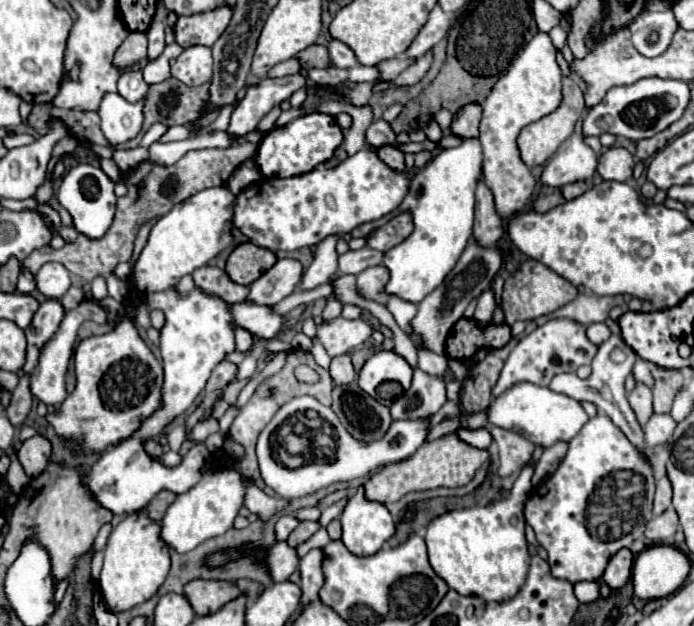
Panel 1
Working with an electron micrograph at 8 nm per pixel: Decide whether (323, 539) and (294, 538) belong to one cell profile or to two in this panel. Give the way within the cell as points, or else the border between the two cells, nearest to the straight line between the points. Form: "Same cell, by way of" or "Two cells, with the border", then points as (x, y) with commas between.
Two cells, with the border (296, 547), (298, 547), (302, 542), (308, 540), (308, 538), (310, 538), (310, 536), (312, 536), (314, 532), (317, 532), (321, 527)

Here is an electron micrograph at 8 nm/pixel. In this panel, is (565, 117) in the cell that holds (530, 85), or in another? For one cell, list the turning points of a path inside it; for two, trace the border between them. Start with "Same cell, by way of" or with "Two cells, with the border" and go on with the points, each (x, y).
Two cells, with the border (533, 171), (522, 162), (517, 139), (520, 132), (526, 126), (537, 122), (540, 118), (545, 118), (548, 114), (553, 114), (562, 105), (563, 77)

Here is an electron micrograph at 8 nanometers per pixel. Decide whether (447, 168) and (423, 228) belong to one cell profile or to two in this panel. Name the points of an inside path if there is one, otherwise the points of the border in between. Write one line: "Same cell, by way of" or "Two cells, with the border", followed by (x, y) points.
Same cell, by way of (437, 196)

